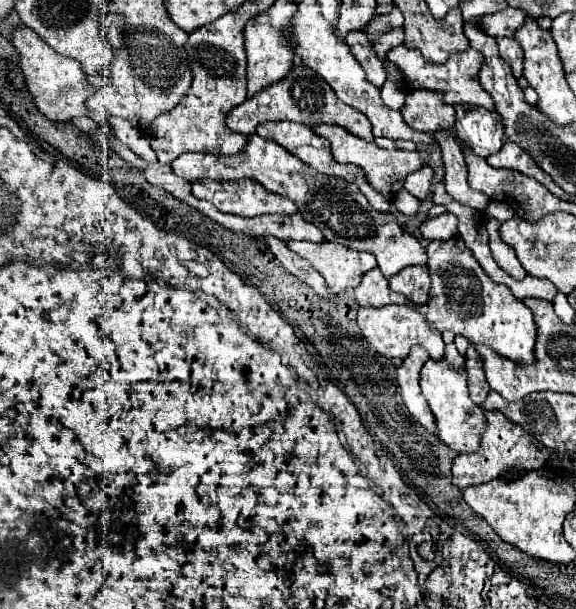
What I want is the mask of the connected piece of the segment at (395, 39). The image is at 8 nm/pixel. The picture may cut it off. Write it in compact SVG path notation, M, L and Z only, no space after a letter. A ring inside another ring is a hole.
M389 28L389 32L385 32L385 34L377 36L377 38L369 36L369 42L373 46L375 56L383 60L389 50L393 50L393 48L403 44L403 28Z

